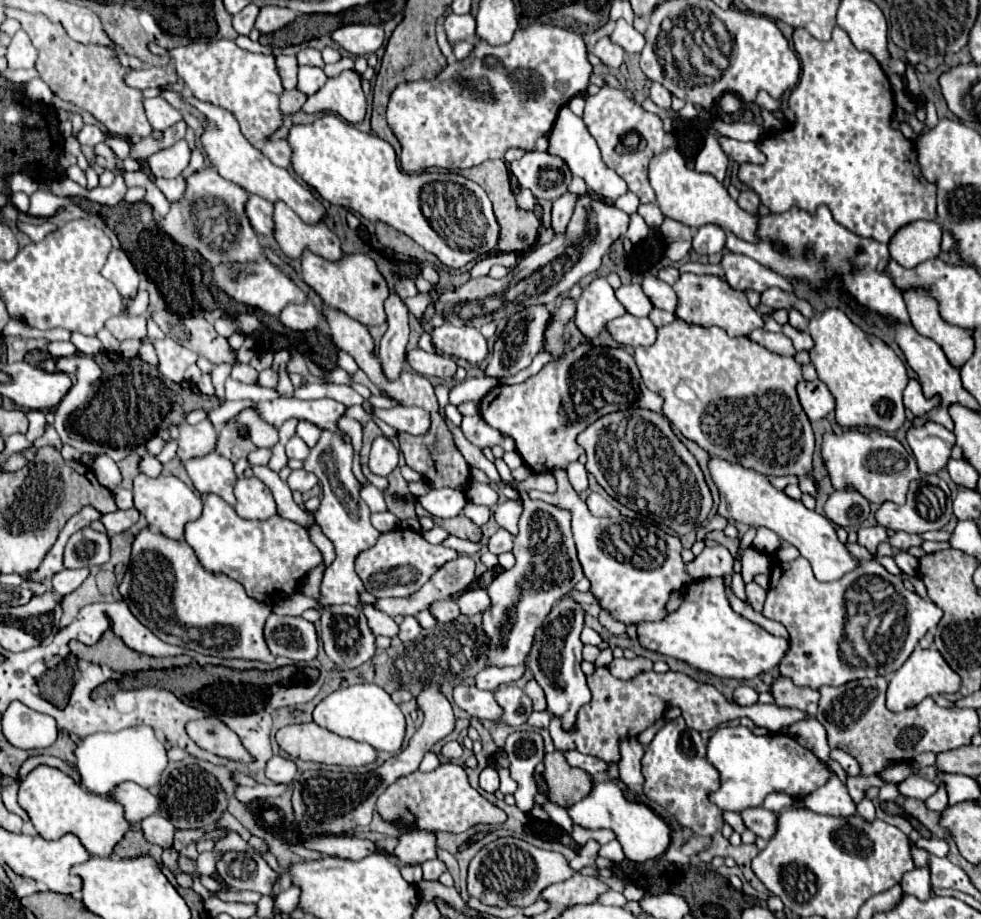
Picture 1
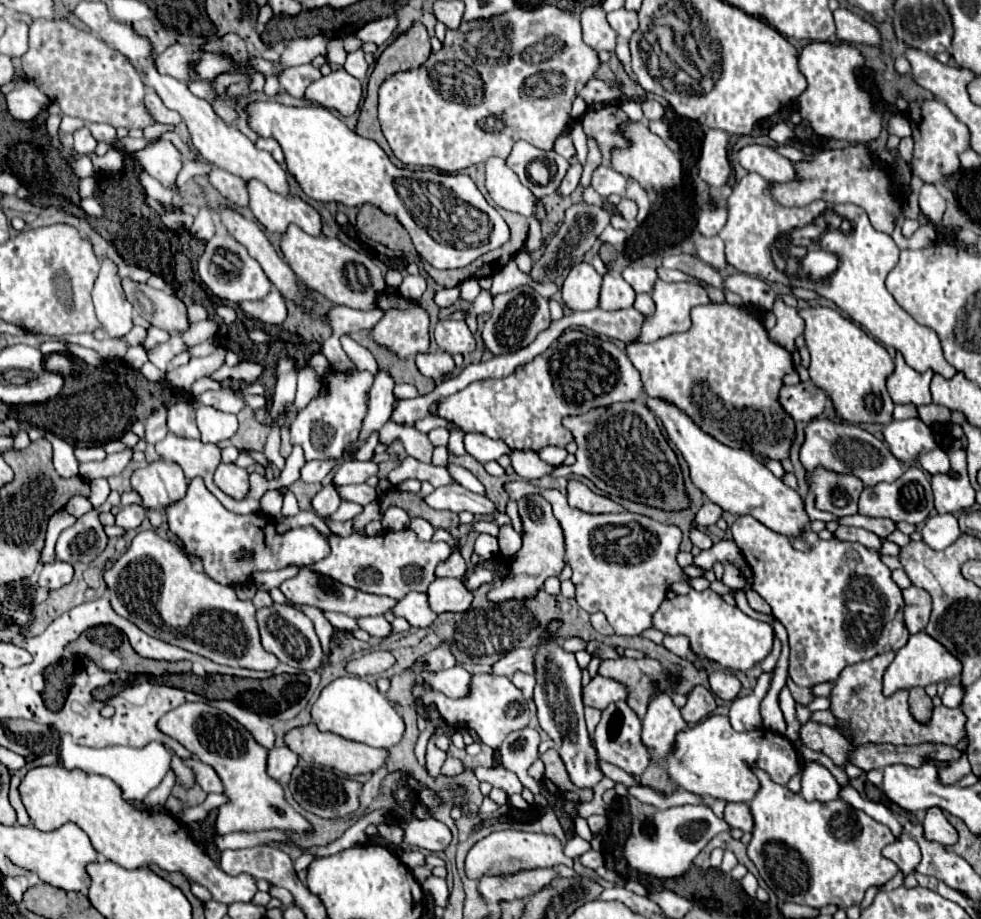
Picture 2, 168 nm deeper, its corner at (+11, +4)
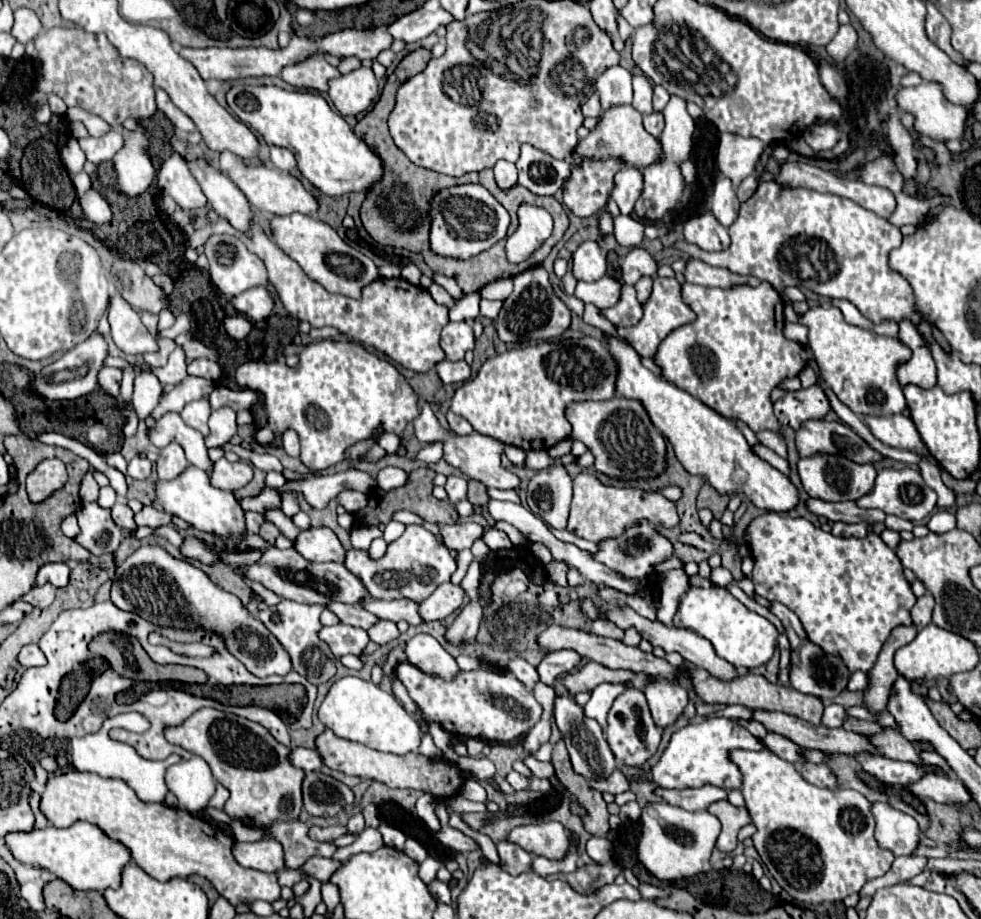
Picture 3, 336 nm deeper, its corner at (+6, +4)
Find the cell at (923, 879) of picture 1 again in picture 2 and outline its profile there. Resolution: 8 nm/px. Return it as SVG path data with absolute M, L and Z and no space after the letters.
M903 831L903 835L901 835L901 839L897 839L893 845L887 845L887 847L883 849L883 855L885 855L887 859L891 859L891 861L899 867L899 871L901 871L903 875L913 873L913 871L917 869L917 865L921 863L919 847L917 847L917 843L909 837L909 833L905 833L905 831Z

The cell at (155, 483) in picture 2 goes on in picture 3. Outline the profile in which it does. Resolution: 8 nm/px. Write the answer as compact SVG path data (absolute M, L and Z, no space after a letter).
M170 443L160 451L158 457L158 479L174 479L188 467L184 449L178 443Z

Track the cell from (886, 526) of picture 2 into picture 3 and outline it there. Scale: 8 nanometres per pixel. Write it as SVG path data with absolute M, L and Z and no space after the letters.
M810 497L806 501L806 509L814 515L824 515L828 521L844 523L882 523L886 517L880 509L862 509L854 501L822 501L818 497Z

